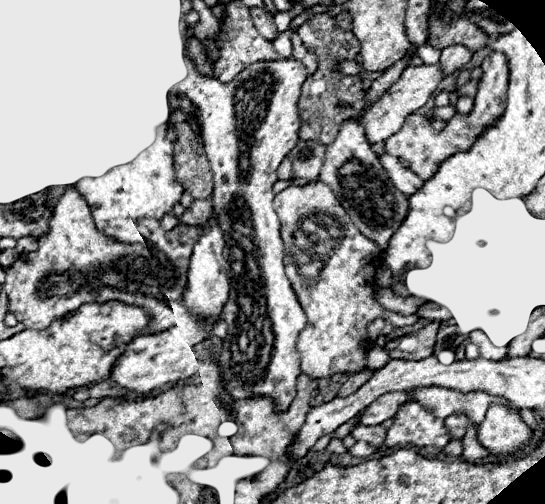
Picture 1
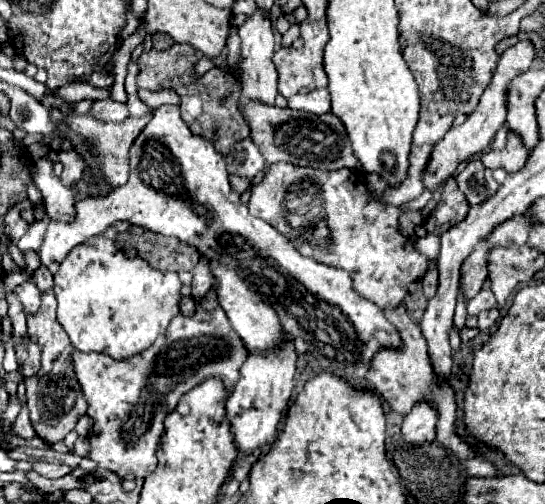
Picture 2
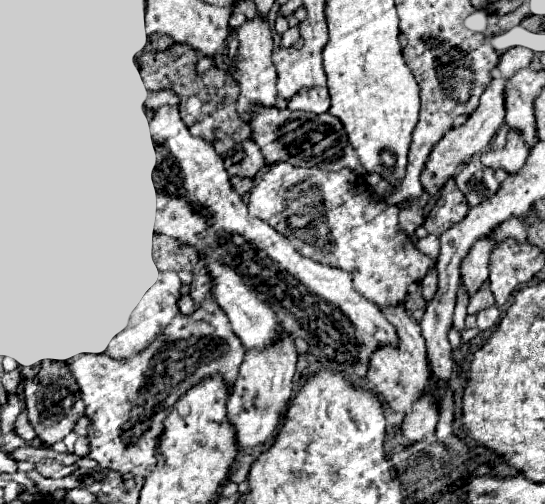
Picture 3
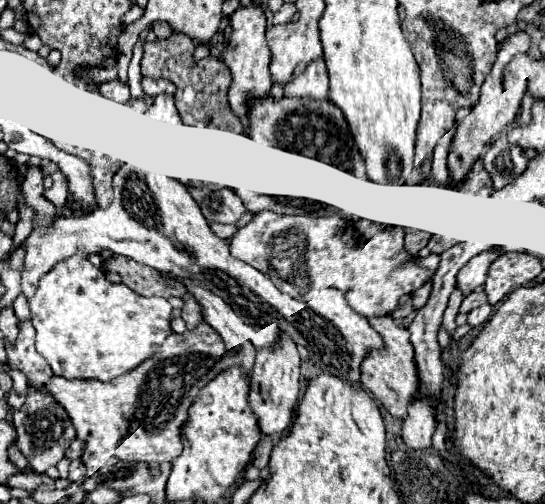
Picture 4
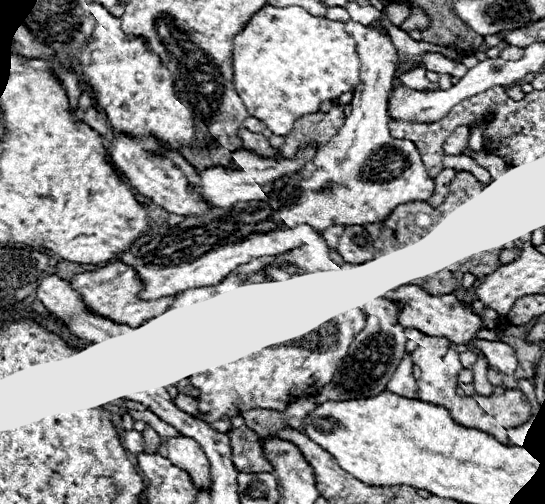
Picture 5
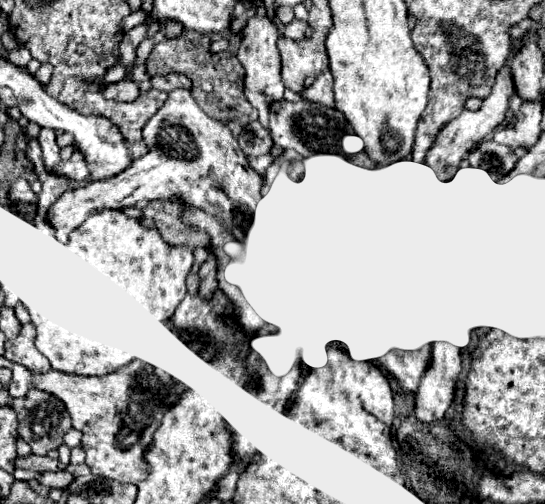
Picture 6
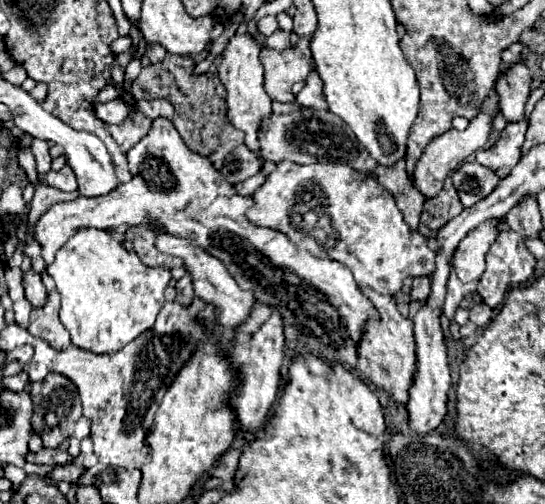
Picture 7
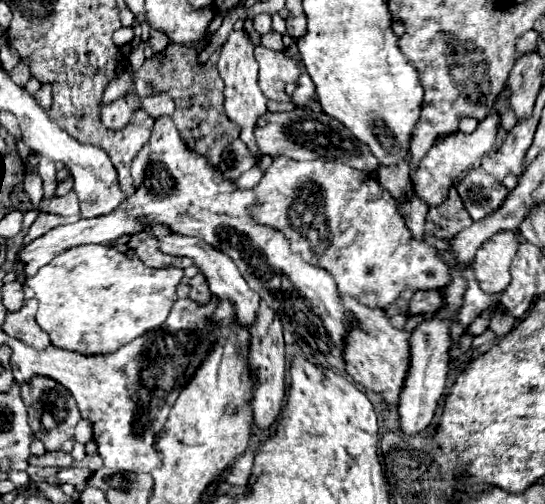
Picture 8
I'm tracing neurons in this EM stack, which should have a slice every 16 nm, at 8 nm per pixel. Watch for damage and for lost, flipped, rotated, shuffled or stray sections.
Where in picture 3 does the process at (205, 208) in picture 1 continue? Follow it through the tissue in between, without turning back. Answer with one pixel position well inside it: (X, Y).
(200, 288)

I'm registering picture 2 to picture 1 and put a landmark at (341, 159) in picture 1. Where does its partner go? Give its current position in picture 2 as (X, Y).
(267, 134)

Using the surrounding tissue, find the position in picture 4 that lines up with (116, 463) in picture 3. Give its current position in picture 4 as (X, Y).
(140, 455)

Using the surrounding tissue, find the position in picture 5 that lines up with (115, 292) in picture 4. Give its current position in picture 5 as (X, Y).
(311, 99)

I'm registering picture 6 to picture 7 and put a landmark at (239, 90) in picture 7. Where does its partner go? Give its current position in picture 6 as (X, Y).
(256, 72)

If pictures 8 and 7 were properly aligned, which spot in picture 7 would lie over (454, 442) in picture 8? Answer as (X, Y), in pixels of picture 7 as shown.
(476, 434)

